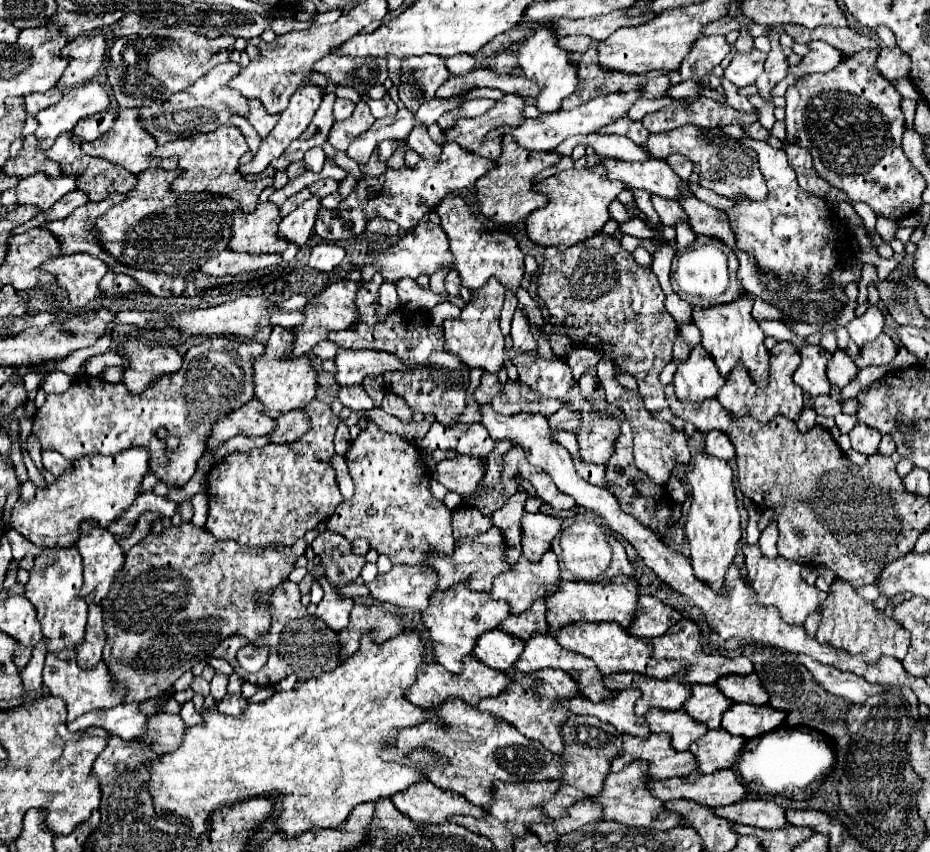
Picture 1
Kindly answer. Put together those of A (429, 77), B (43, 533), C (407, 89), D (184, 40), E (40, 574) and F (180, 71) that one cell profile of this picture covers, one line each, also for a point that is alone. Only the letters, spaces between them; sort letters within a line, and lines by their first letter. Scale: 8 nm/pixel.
A C
B
D F
E

